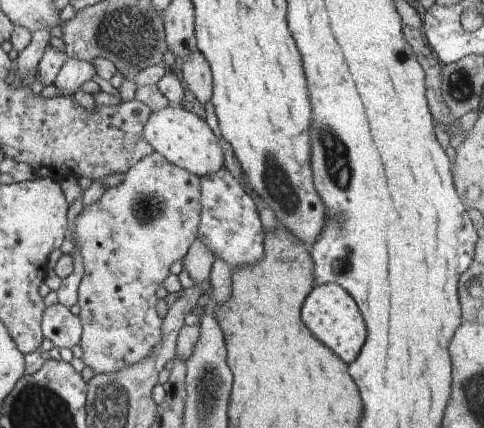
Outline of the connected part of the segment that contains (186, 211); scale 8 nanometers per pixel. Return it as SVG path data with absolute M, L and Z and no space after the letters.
M158 152L151 153L150 156L142 158L138 164L134 164L133 168L130 168L125 173L124 182L110 188L104 192L101 198L98 198L94 204L90 206L84 206L82 212L78 214L78 218L74 218L72 222L71 234L73 240L76 240L78 244L78 250L80 256L82 256L82 264L84 264L84 276L80 280L80 286L78 286L78 301L80 306L80 324L82 326L82 335L80 340L80 346L82 347L83 356L82 361L85 366L91 368L94 374L114 374L114 372L120 372L124 370L126 366L130 364L136 364L144 358L148 358L152 354L152 350L156 350L156 344L162 340L162 324L163 319L158 315L156 304L159 302L156 292L160 286L164 285L164 280L171 274L170 267L177 260L183 260L184 256L190 250L190 246L194 244L198 237L198 228L200 227L200 177L190 174L190 172L174 166L164 159L164 156L159 155Z

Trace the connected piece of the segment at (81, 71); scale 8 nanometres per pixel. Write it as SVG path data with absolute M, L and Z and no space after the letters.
M66 58L53 85L60 90L60 95L74 95L78 93L82 84L92 80L96 74L93 61L87 62L84 60Z

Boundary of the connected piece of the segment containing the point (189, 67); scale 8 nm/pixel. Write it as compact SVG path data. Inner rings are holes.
M195 51L184 61L182 78L200 104L206 104L213 96L213 76L206 58Z

